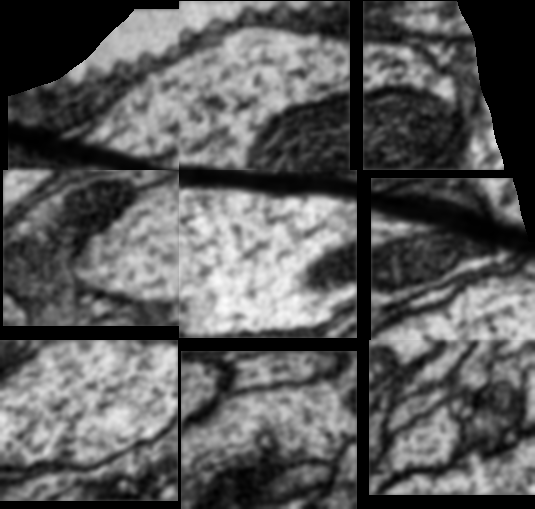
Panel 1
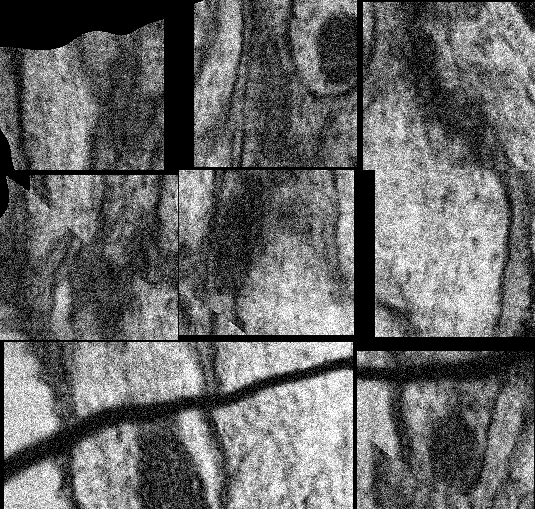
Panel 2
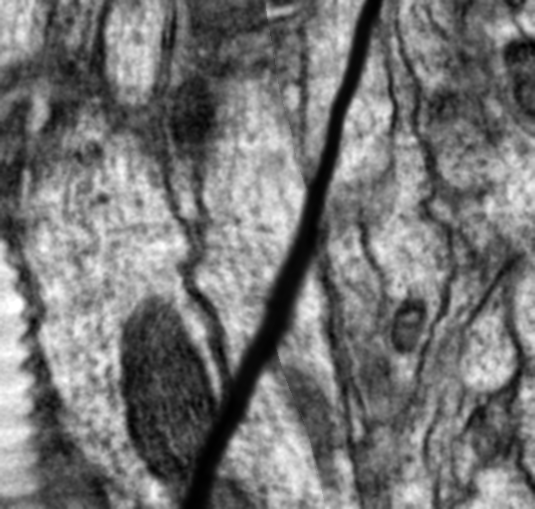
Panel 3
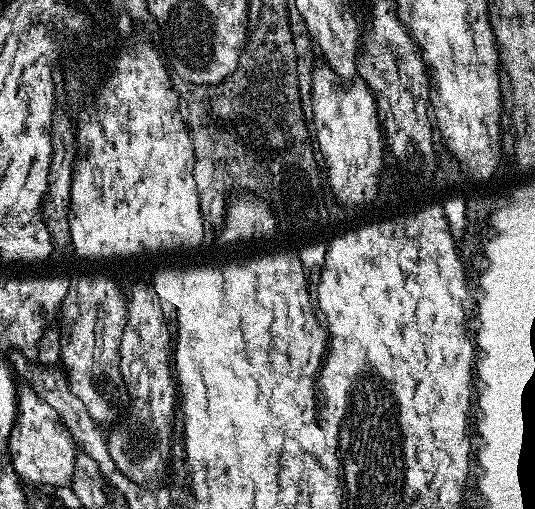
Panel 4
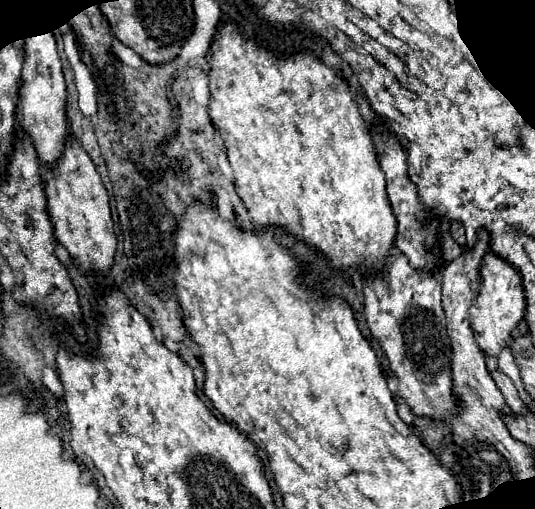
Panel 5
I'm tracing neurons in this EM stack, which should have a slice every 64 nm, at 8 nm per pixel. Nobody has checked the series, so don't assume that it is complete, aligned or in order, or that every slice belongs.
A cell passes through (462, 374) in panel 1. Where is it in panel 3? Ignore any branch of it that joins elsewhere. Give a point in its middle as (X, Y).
(438, 442)

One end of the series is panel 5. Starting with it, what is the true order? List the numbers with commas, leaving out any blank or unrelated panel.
5, 2, 4, 3, 1

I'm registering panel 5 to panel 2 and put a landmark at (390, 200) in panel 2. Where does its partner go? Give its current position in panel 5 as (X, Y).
(244, 127)

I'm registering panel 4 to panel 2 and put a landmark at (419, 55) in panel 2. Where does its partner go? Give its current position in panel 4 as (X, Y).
(111, 42)

